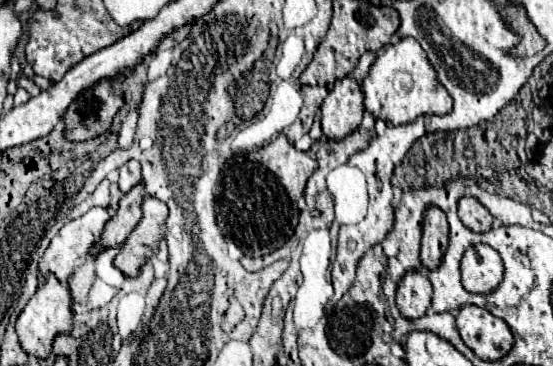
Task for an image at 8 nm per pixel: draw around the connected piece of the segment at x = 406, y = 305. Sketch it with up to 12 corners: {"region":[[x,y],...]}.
{"region":[[419,271],[405,273],[397,307],[411,321],[431,307],[431,283]]}

